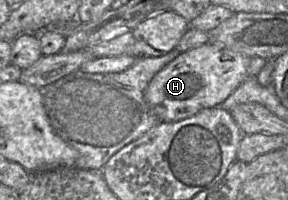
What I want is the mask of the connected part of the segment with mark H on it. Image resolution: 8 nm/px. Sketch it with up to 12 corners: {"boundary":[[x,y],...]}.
{"boundary":[[206,43],[179,54],[145,98],[161,122],[221,105],[251,57]]}

